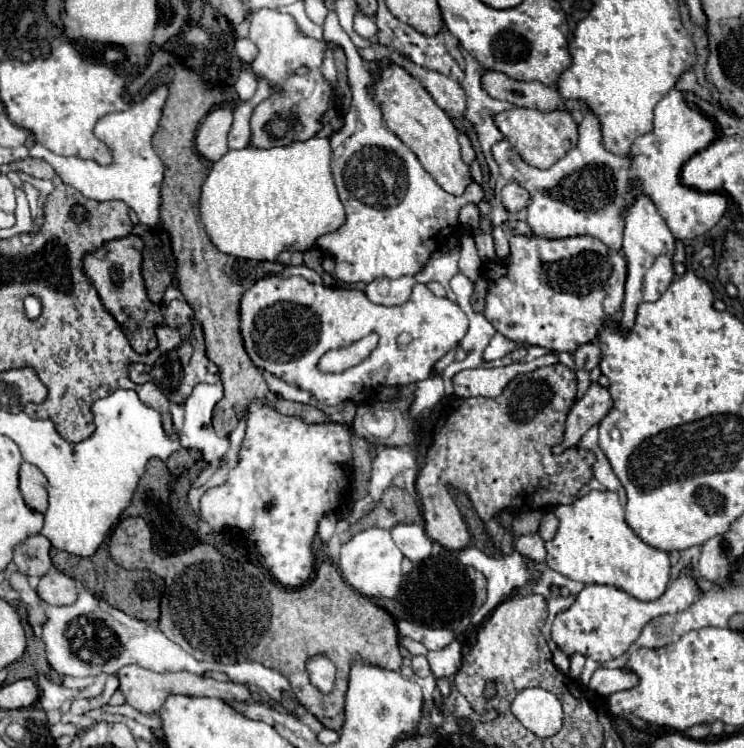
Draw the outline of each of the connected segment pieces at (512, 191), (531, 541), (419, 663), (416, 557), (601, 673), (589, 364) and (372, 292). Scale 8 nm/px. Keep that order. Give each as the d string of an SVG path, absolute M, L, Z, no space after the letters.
M511 182L503 188L501 192L501 198L503 198L503 206L507 208L507 212L519 212L527 206L529 202L529 192L525 188L521 188L519 184Z
M527 534L527 536L519 536L517 544L515 544L517 552L521 552L523 556L529 556L535 562L545 562L545 544L539 538L539 534Z
M413 656L413 660L411 660L411 668L413 668L413 672L415 672L417 676L421 676L421 678L425 678L425 676L431 674L431 670L429 670L429 662L427 662L425 656Z
M399 524L391 530L391 536L405 558L411 562L421 562L431 556L433 542L427 536L423 526L417 524Z
M599 668L595 670L595 674L591 676L587 688L597 692L599 696L609 696L613 692L621 692L627 688L633 688L637 684L637 676L633 672L627 672L623 668Z
M589 342L577 348L575 352L575 364L587 372L591 372L601 360L601 350L597 346L597 342Z
M401 276L397 280L377 278L371 284L367 284L365 294L375 304L399 306L399 304L409 300L413 286L415 286L415 278L413 276Z

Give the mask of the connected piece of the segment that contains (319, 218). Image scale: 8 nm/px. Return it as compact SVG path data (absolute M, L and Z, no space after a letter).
M311 138L307 142L295 142L291 146L285 146L285 148L271 148L271 150L259 150L259 148L243 148L243 150L229 150L221 160L217 160L213 166L211 166L211 172L203 184L203 194L201 194L201 220L205 224L205 230L211 238L211 242L223 252L223 254L229 254L229 256L235 256L235 258L245 258L245 260L269 260L269 262L275 262L277 256L281 252L307 252L309 248L315 246L317 238L323 236L323 234L331 234L335 230L339 230L339 226L343 226L345 222L345 208L337 196L337 188L335 188L335 182L333 182L333 176L331 176L331 146L329 146L329 140L327 138Z

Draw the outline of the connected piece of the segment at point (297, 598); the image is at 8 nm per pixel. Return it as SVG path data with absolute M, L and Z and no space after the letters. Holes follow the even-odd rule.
M123 518L111 534L109 552L119 566L129 570L149 570L165 580L167 590L161 600L161 620L157 622L157 626L163 630L163 634L167 634L167 638L177 642L183 650L193 654L197 660L211 660L223 664L253 660L253 662L261 662L271 670L281 672L289 680L299 704L305 706L325 728L339 732L343 726L343 704L345 704L345 692L349 682L349 668L353 666L355 656L359 656L367 664L385 670L399 672L401 668L403 658L399 654L399 634L397 634L395 620L383 608L373 604L367 596L347 586L341 574L337 572L337 568L327 560L321 562L319 572L315 574L311 584L299 590L287 590L277 582L269 580L263 568L257 568L253 564L239 564L239 562L235 564L231 560L225 560L223 564L221 552L209 544L199 544L187 552L161 558L151 550L151 532L143 518ZM319 654L331 658L337 668L335 686L329 694L323 694L315 690L315 686L311 686L305 668L307 658Z

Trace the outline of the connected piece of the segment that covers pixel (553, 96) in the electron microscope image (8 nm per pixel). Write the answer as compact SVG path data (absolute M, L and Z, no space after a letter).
M483 70L483 88L497 100L507 100L515 106L535 108L541 112L565 110L563 98L555 88L541 82L519 82L501 72Z

